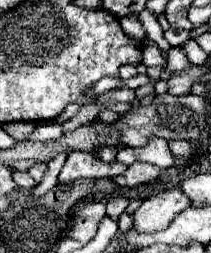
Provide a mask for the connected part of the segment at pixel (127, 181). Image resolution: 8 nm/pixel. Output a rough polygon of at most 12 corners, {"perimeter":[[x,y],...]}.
{"perimeter":[[133,163],[111,181],[137,187],[159,177],[159,167]]}

